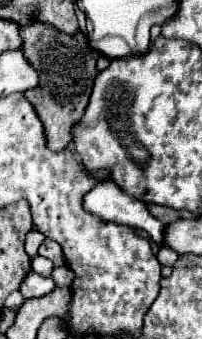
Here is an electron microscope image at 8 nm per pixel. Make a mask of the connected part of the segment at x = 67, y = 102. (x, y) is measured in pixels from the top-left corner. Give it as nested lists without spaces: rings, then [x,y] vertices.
[[[31,20],[29,24],[21,26],[19,36],[23,40],[23,54],[29,64],[39,74],[39,86],[25,92],[25,98],[33,104],[39,120],[45,128],[47,148],[51,152],[61,152],[71,142],[71,126],[81,120],[85,104],[89,102],[91,84],[97,76],[97,54],[89,48],[87,38],[77,34],[65,34],[51,24]]]

